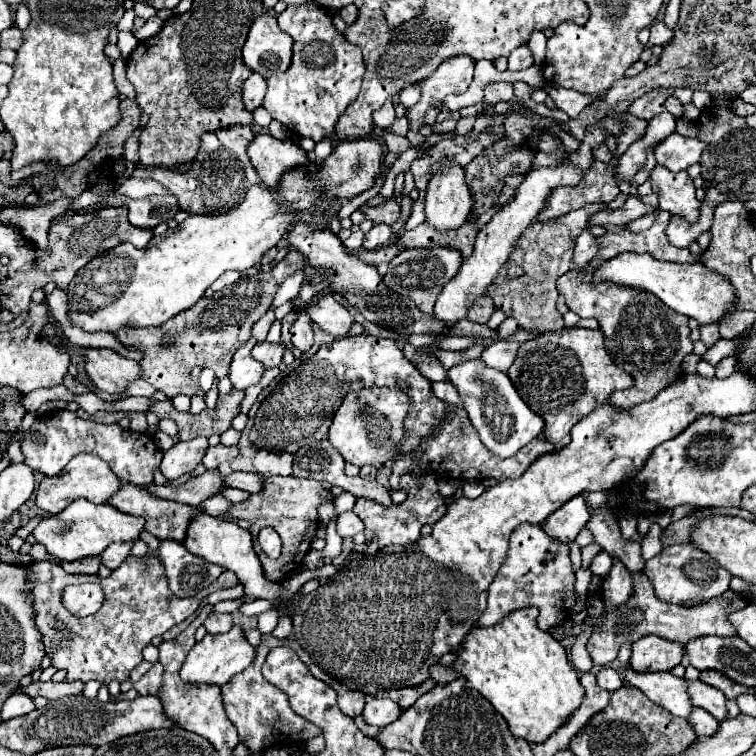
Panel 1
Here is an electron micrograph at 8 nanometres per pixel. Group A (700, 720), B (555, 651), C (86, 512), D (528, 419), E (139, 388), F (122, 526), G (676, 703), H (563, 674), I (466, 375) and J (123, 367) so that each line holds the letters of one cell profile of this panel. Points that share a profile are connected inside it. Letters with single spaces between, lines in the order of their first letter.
A
B H
C F
D I
E
G
J

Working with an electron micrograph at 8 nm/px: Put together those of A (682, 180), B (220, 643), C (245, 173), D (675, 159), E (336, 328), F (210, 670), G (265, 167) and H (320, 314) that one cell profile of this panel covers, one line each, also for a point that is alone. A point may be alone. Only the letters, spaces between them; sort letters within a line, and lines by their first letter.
A
B F
C
D
E H
G

